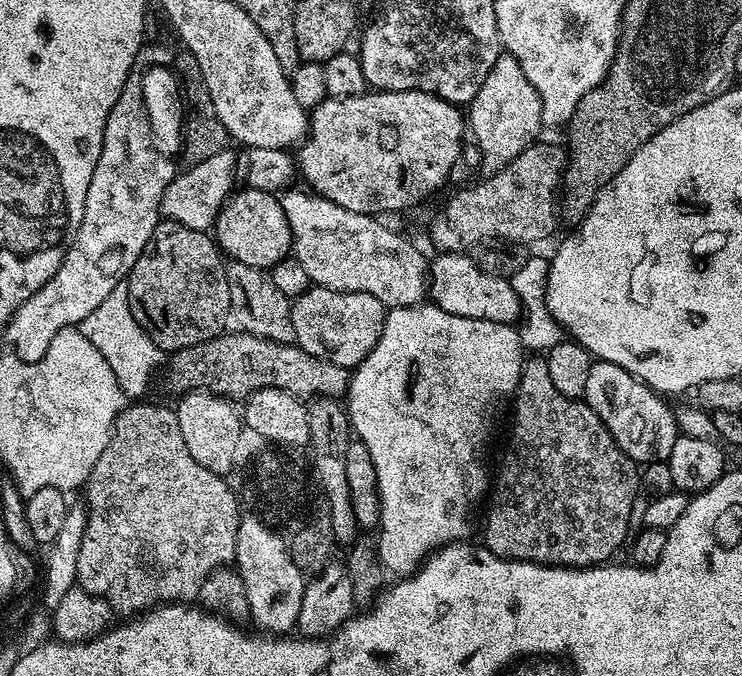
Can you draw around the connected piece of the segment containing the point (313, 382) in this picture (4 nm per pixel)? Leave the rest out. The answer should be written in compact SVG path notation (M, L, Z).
M241 330L233 331L171 353L166 364L169 386L177 388L180 394L207 390L233 402L243 402L250 394L263 388L286 390L301 398L340 398L347 393L349 369L334 366L334 362L326 362L322 358L314 358L314 354L306 354L306 350L296 343L279 344Z

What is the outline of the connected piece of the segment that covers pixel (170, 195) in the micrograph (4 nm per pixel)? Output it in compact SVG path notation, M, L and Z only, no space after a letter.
M225 150L214 154L214 158L206 158L206 162L198 162L183 170L185 172L181 176L180 173L173 175L163 192L161 215L199 232L211 229L216 223L220 208L234 191L232 183L238 180L238 156L235 156L232 150Z

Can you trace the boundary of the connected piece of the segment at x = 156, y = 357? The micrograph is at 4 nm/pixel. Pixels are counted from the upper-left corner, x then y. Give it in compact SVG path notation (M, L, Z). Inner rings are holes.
M127 283L114 286L110 294L98 305L98 310L94 314L86 317L78 329L81 334L94 344L95 349L106 358L107 365L114 370L114 375L118 380L128 398L140 398L144 391L152 384L152 375L156 371L161 371L165 363L166 354L153 342L150 334L134 322L134 314L130 310L130 298L128 297Z

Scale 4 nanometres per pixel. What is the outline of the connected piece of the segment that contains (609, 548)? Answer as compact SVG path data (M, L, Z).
M536 354L525 359L524 369L514 393L516 405L512 408L512 433L508 436L508 449L500 460L500 469L496 472L496 481L492 484L492 497L488 500L488 513L484 516L483 547L507 560L528 560L531 564L550 564L566 568L590 568L613 559L612 556L629 539L628 523L632 520L632 507L636 504L636 495L641 495L641 469L636 461L631 460L614 442L610 430L594 414L594 410L584 400L571 400L560 393L550 378L550 366L543 355Z

